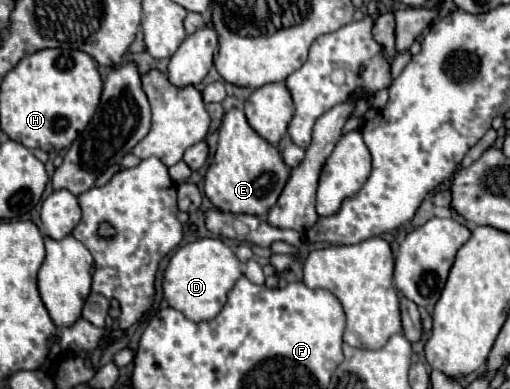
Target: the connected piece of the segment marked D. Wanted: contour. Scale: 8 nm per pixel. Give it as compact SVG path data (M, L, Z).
M199 238L179 246L171 256L163 274L163 294L171 308L183 312L193 322L203 322L215 318L215 314L223 310L229 290L241 276L241 262L227 244L223 244L219 238Z

